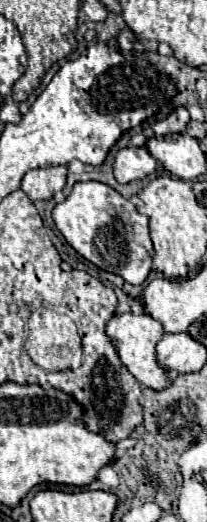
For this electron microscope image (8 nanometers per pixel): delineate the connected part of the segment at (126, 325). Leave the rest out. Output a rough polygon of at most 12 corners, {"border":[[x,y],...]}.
{"border":[[113,315],[107,337],[145,387],[169,385],[157,365],[163,327],[151,315]]}

